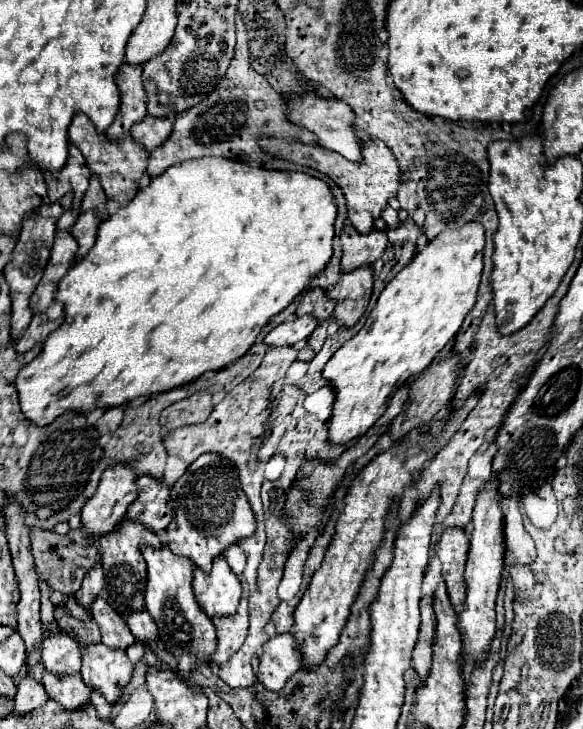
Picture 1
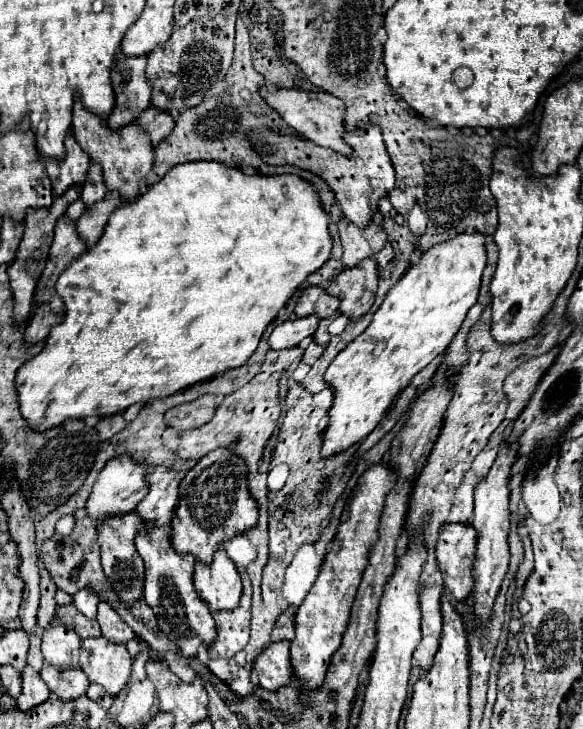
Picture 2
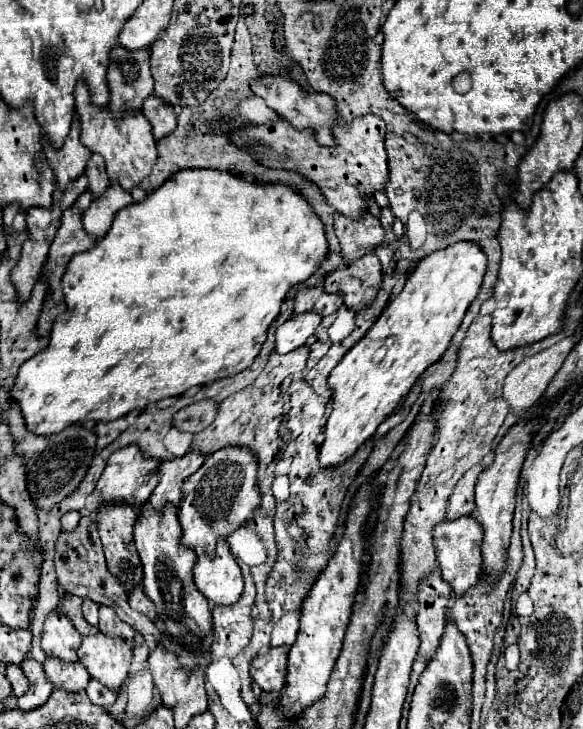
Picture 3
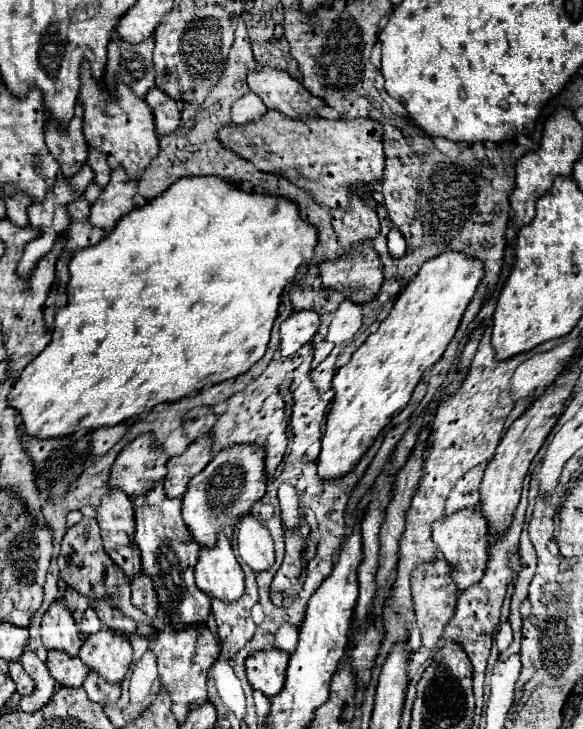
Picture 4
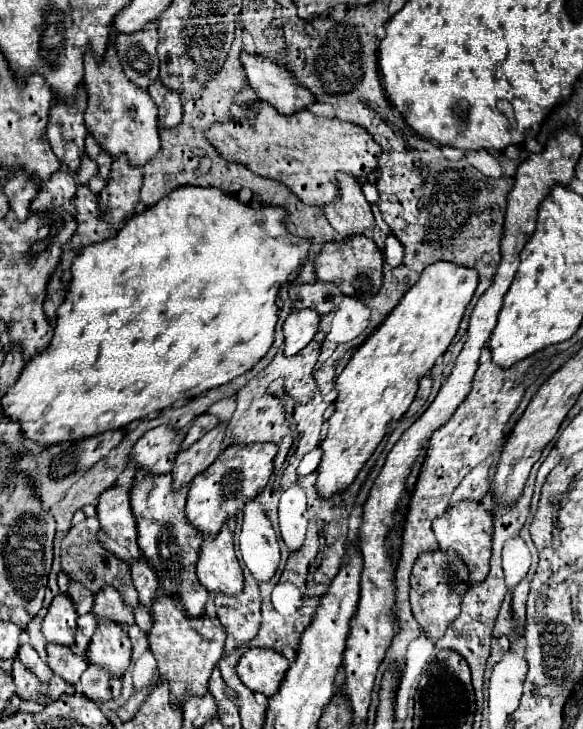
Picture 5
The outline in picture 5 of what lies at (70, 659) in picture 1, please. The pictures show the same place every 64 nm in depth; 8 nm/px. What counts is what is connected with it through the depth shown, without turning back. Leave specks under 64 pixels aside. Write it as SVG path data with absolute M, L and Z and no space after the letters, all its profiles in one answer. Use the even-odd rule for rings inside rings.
M58 594L44 618L44 638L46 642L56 642L74 648L74 632L76 632L78 614L68 594Z

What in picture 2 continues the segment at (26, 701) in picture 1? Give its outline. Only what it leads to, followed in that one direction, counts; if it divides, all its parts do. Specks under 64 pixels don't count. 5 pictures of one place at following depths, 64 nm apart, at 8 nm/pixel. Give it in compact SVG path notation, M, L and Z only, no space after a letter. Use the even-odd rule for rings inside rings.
M26 666L22 670L22 680L24 680L24 684L22 684L22 694L18 696L18 710L26 712L26 710L30 710L30 708L48 700L50 688L40 678L40 672Z

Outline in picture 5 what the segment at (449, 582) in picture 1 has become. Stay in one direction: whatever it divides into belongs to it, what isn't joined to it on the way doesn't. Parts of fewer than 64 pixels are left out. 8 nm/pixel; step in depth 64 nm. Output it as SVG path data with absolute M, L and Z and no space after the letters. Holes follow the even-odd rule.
M462 500L460 504L448 508L442 516L438 516L432 524L434 534L438 538L438 544L442 550L456 550L462 560L468 564L470 570L470 582L478 584L484 580L490 572L490 556L492 556L492 532L494 532L494 520L492 512L484 508L482 502L476 500Z

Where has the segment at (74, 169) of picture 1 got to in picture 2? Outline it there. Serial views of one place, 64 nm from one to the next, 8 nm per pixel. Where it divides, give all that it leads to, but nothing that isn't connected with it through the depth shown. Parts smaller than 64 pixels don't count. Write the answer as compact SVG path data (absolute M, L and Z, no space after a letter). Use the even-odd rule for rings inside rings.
M68 132L64 144L66 144L66 154L64 154L62 162L60 162L60 174L70 174L74 184L82 184L84 176L88 172L90 156L78 146L72 132Z

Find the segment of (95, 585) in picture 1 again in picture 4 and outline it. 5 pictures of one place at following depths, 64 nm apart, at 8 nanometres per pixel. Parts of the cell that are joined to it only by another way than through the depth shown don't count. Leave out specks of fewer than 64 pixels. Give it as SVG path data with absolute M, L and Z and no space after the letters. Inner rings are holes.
M88 608L88 610L84 612L82 624L80 624L80 638L84 640L84 638L88 638L92 632L98 632L100 628L102 628L102 624L100 624L94 608Z

